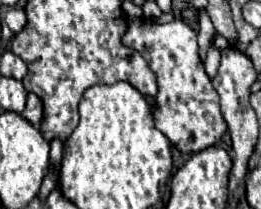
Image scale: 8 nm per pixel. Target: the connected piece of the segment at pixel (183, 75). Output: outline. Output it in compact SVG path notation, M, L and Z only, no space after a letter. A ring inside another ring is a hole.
M129 18L127 32L121 42L127 48L137 50L157 78L159 90L151 102L151 114L155 128L169 138L171 146L181 152L201 152L219 144L227 132L227 122L219 108L219 94L215 92L211 78L203 68L203 60L199 58L197 32L183 20L157 24L143 18Z

